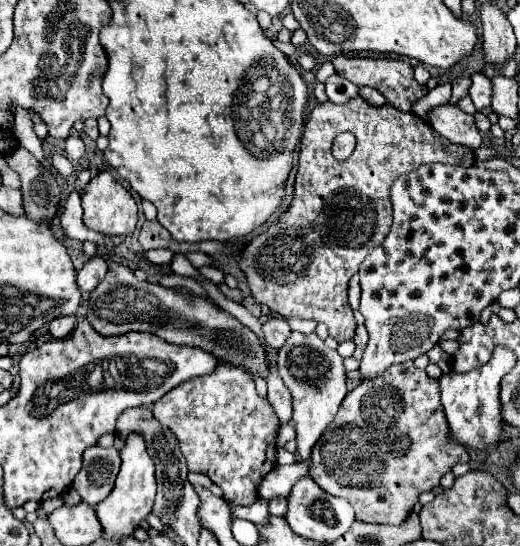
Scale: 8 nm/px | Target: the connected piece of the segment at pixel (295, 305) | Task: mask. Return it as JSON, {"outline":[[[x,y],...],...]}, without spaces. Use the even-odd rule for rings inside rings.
{"outline":[[[362,98],[340,106],[326,102],[316,106],[308,116],[304,138],[300,140],[294,196],[288,210],[250,244],[240,248],[236,248],[236,242],[218,240],[182,244],[158,220],[144,222],[138,242],[144,250],[168,248],[182,254],[234,254],[258,304],[266,304],[284,318],[324,322],[330,336],[338,342],[352,340],[358,324],[348,304],[348,282],[368,252],[380,246],[390,232],[390,186],[398,176],[434,162],[470,166],[476,158],[470,148],[450,144],[416,114],[400,112],[390,104],[376,108]],[[340,132],[354,132],[356,136],[356,150],[346,160],[336,160],[330,150],[332,140]]]}

